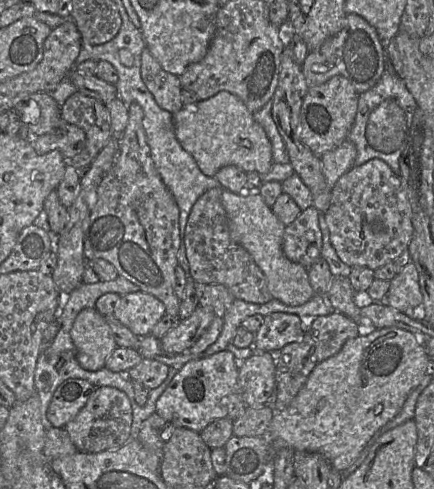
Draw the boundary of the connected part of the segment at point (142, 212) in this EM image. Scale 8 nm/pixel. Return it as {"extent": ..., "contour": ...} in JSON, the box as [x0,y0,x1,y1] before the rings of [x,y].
{"extent":[84,102,180,319],"contour":[[[133,102],[128,106],[128,124],[121,134],[119,152],[112,168],[104,176],[97,188],[97,200],[87,219],[84,236],[84,256],[86,262],[104,259],[111,263],[118,276],[137,285],[141,292],[153,295],[165,306],[166,315],[176,319],[180,300],[174,292],[175,270],[178,266],[177,253],[180,248],[179,207],[170,190],[164,184],[151,157],[143,127],[144,111]]]}

